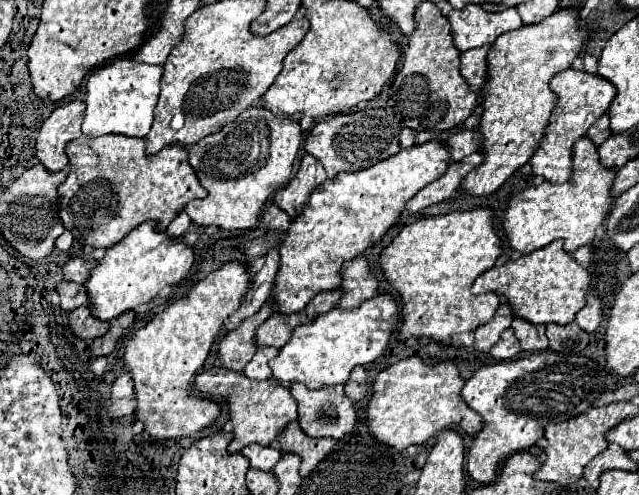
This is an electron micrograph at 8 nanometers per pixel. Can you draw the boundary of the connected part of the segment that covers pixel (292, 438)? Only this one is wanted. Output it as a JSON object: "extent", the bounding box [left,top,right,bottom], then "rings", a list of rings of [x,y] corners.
{"extent":[271,422,335,478],"rings":[[[291,422],[287,424],[287,428],[271,442],[271,448],[279,450],[279,452],[289,452],[289,454],[297,454],[301,458],[301,466],[299,466],[299,474],[301,478],[305,478],[333,448],[335,440],[331,438],[309,438],[303,434],[303,430],[299,428],[299,422]]]}

